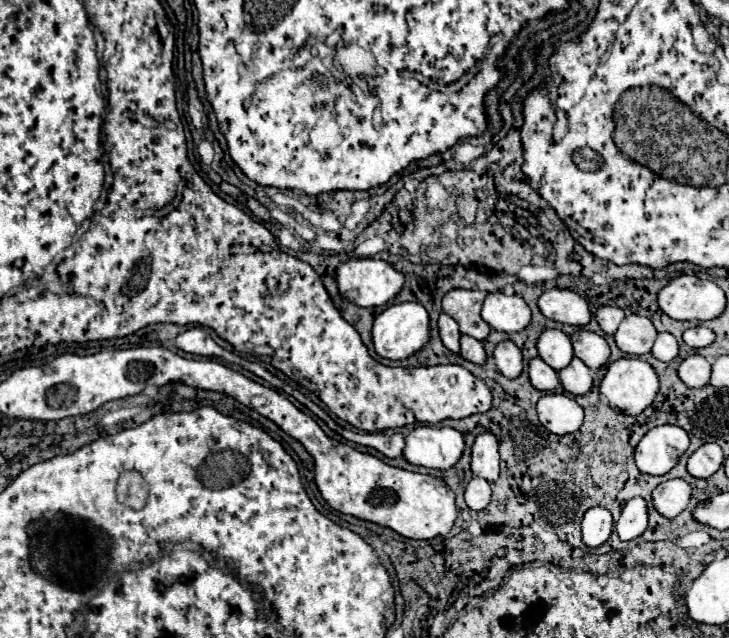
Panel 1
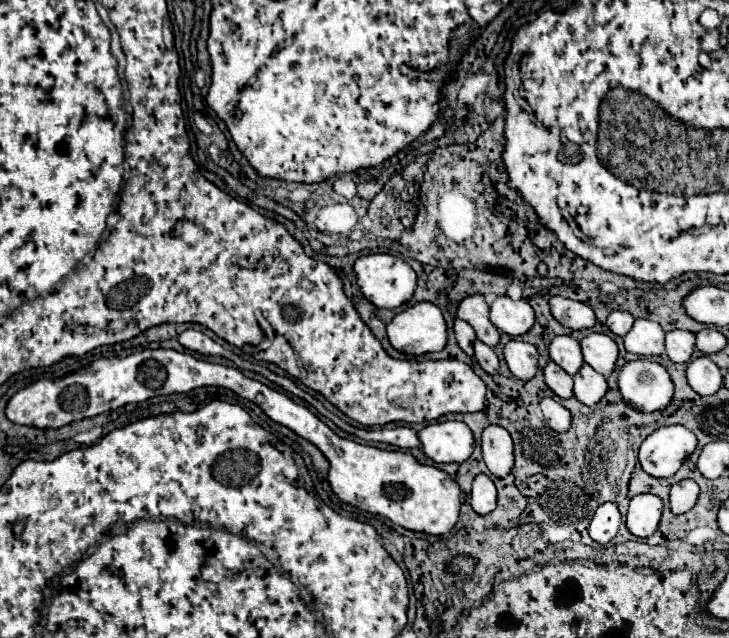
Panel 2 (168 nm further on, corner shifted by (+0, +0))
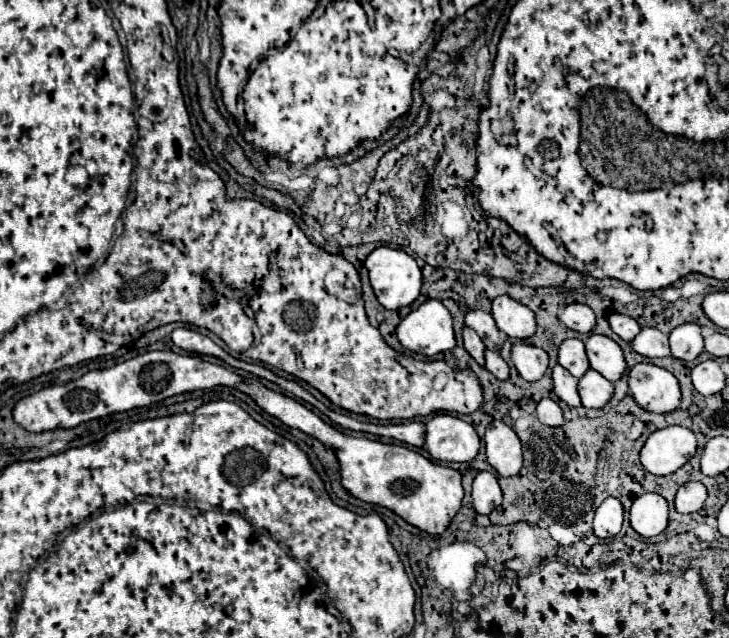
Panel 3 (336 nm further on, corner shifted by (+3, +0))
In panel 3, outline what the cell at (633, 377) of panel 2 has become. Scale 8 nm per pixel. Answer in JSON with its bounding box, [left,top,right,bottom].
[629,362,681,414]

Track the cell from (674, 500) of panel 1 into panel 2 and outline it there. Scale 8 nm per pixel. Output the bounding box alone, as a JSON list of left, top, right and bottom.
[670,480,700,514]

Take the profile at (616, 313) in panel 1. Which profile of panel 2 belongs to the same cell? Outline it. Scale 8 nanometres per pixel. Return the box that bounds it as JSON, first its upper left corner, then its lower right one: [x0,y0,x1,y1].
[606,310,634,336]

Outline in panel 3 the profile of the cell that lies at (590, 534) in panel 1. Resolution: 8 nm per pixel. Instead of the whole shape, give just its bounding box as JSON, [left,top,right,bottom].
[593,498,623,538]

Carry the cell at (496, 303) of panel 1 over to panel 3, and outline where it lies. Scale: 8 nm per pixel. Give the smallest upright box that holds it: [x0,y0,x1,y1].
[491,296,535,340]

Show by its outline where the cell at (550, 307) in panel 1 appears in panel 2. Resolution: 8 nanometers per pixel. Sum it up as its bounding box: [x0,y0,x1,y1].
[550,298,596,330]

